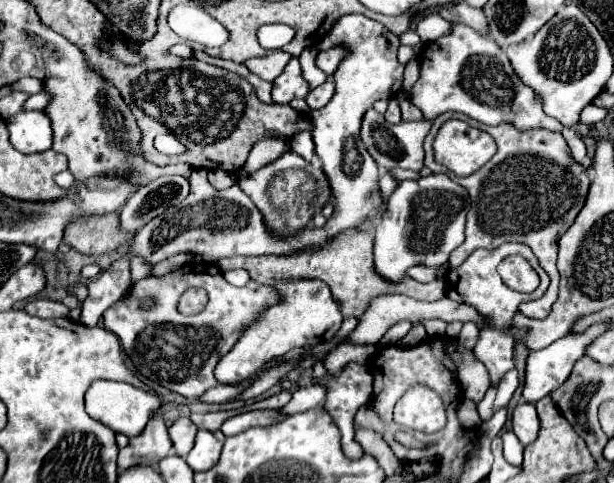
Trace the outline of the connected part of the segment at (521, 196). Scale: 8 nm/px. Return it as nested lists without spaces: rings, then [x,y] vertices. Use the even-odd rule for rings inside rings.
[[[442,113],[432,121],[432,129],[426,137],[424,149],[426,149],[426,167],[432,169],[432,173],[446,173],[450,179],[466,187],[472,201],[472,211],[468,213],[468,223],[466,223],[466,241],[450,255],[450,267],[458,267],[478,247],[496,249],[506,241],[526,243],[538,257],[542,269],[546,269],[550,277],[550,287],[540,299],[520,304],[519,311],[534,319],[544,319],[550,313],[554,299],[558,297],[558,269],[556,269],[558,239],[562,237],[562,233],[566,233],[566,229],[582,209],[590,185],[586,169],[572,159],[564,137],[560,133],[552,133],[546,129],[534,129],[522,133],[504,123],[496,127],[488,127],[470,119],[464,113]],[[448,119],[460,119],[472,127],[484,129],[494,137],[498,145],[498,151],[488,161],[488,165],[484,165],[482,169],[478,169],[468,177],[458,177],[448,169],[444,171],[444,167],[434,161],[434,151],[432,151],[434,137],[442,127],[442,123],[446,123]]]

